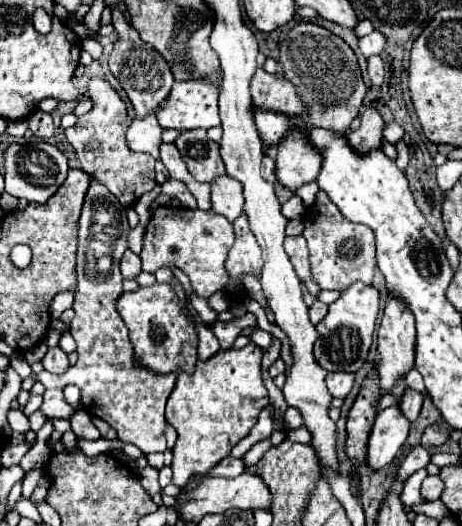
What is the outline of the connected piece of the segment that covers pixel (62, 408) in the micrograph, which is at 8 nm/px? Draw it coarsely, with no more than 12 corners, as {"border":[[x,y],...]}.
{"border":[[45,390],[41,412],[49,418],[69,418],[61,390]]}

